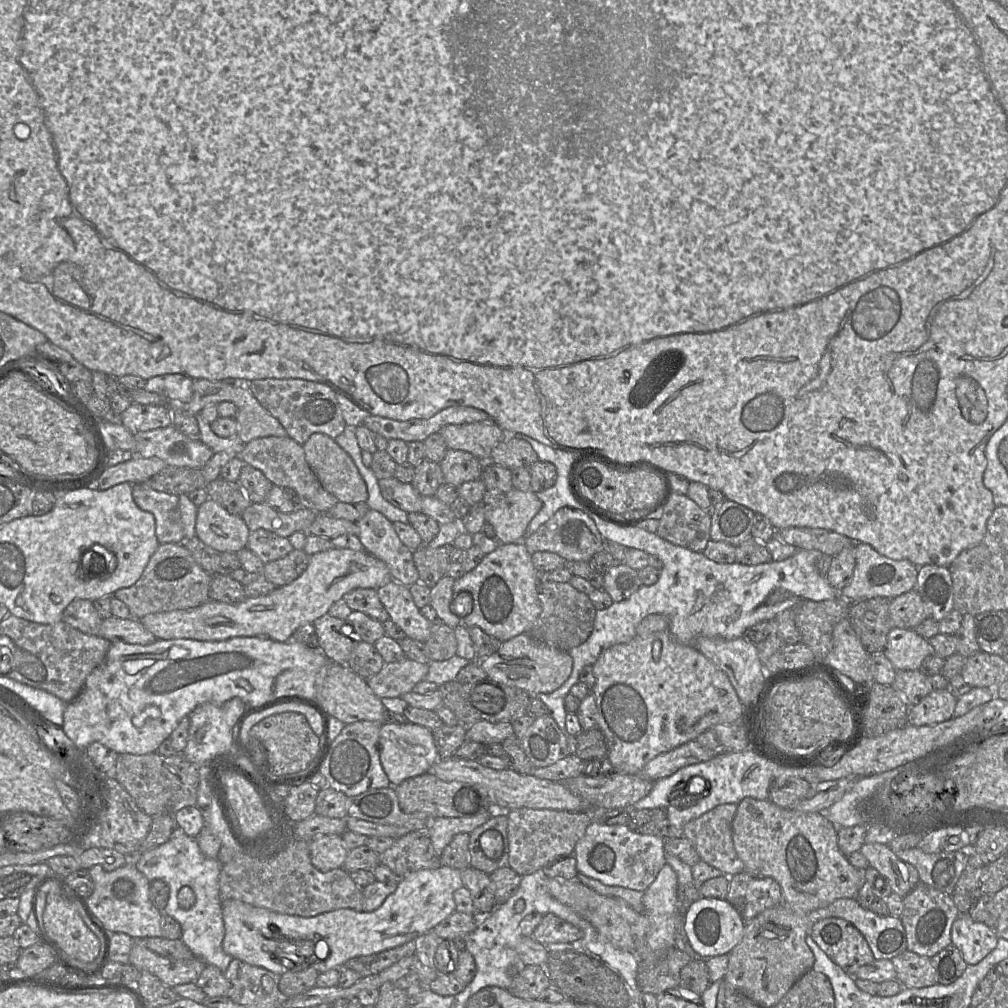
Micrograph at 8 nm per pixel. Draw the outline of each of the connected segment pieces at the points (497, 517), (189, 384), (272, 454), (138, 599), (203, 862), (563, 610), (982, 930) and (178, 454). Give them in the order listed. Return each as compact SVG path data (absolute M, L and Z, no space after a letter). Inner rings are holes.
M512 489L505 505L485 509L485 522L495 529L499 544L522 542L531 520L540 511L542 502L531 489Z
M180 373L164 374L146 380L145 389L163 395L170 404L183 405L193 394L193 379Z
M266 436L244 444L238 453L244 465L260 470L273 485L293 489L300 507L311 509L319 514L327 514L337 504L338 499L326 491L308 464L303 445L291 437Z
M164 543L160 544L155 553L151 556L138 581L128 588L117 590L113 594L113 597L118 598L125 603L133 617L140 620L148 614L185 610L204 604L210 600L209 589L212 578L213 575L206 572L195 561L190 551L182 543Z
M177 826L167 842L141 854L136 867L150 881L161 879L169 885L169 900L163 913L173 917L180 924L181 940L194 957L199 958L205 965L218 967L225 973L233 958L226 954L222 947L225 927L219 890L222 864L218 858L206 857L200 850L198 839L187 835ZM184 886L190 887L195 894L195 902L188 909L181 908L178 902L178 892Z
M546 581L543 584L538 586L538 598L541 602L541 614L540 614L537 622L530 629L530 631L528 633L523 633L523 634L529 634L533 639L535 639L539 642L545 643L551 647L557 648L557 649L562 650L562 651L567 651L567 652L569 652L571 649L581 645L590 637L590 635L593 631L594 621L596 618L596 609L595 609L594 605L592 604L592 602L587 594L578 591L568 582Z
M959 915L952 925L951 939L966 964L976 965L996 948L999 938L985 924Z
M173 425L134 434L134 455L158 457L167 466L202 469L214 452L201 440L192 440Z

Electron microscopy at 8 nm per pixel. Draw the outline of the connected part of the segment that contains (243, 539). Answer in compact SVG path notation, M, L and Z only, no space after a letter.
M208 498L198 506L195 532L196 537L211 548L221 553L236 553L247 548L251 531L240 515L229 513Z

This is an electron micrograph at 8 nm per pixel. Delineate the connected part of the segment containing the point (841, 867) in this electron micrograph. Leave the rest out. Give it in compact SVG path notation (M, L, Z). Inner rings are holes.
M746 797L738 803L732 821L732 839L738 857L744 864L744 871L755 877L771 877L776 880L782 888L783 902L746 921L742 940L729 954L724 981L761 1007L772 1007L781 1001L805 973L813 969L815 957L806 943L806 937L810 935L809 913L840 898L855 899L866 882L865 870L853 867L840 851L837 828L825 813L782 808L770 800Z

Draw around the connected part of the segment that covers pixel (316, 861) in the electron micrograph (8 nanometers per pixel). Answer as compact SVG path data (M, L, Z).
M322 835L309 841L309 852L312 865L327 872L343 866L348 850L341 836Z

